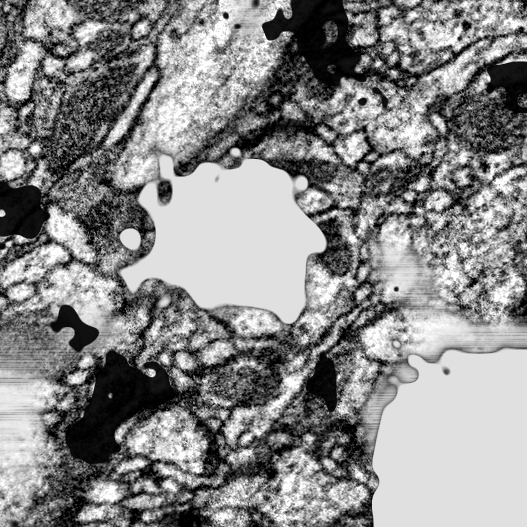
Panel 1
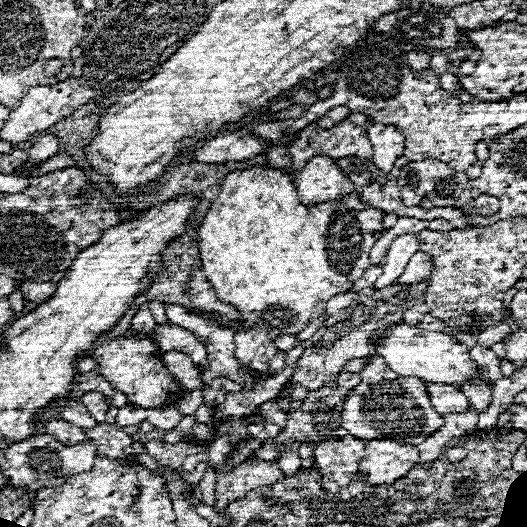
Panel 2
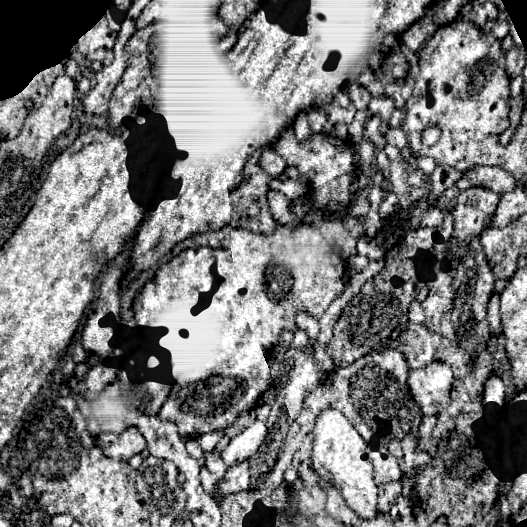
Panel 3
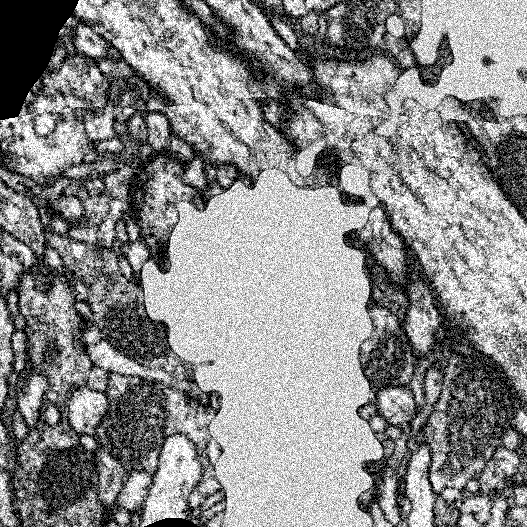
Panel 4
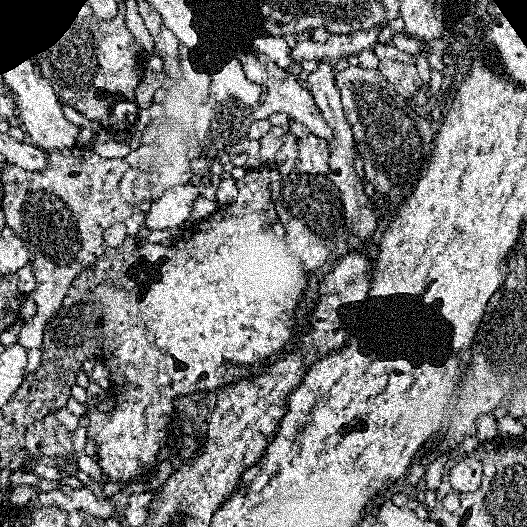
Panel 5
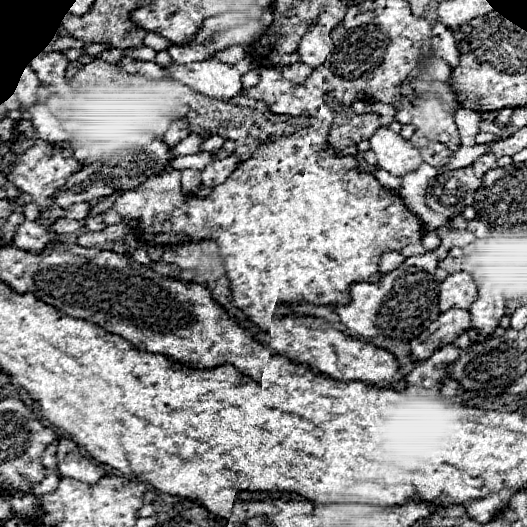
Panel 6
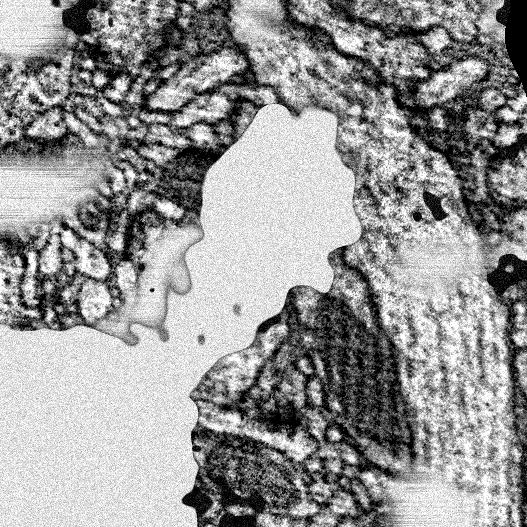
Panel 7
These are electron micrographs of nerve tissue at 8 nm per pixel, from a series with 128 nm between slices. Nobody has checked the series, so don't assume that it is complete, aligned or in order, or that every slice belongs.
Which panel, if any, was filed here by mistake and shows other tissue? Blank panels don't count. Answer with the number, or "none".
none

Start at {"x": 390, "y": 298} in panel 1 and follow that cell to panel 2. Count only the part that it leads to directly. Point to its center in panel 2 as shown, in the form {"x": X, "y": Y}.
{"x": 420, "y": 265}

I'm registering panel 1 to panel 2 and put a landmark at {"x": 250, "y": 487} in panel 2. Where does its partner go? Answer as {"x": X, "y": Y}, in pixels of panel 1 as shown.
{"x": 317, "y": 513}

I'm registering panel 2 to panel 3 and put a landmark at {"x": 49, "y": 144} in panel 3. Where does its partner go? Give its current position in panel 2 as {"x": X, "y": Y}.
{"x": 77, "y": 105}

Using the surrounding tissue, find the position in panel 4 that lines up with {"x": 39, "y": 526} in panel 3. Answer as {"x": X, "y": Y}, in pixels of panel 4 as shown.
{"x": 493, "y": 489}

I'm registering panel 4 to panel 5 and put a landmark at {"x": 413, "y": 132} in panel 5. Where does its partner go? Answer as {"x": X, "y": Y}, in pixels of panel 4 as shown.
{"x": 498, "y": 405}

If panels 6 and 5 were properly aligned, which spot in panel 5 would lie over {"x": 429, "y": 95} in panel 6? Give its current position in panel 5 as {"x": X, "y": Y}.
{"x": 111, "y": 166}

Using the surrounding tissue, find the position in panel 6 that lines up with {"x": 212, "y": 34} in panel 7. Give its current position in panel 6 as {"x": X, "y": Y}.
{"x": 498, "y": 408}

